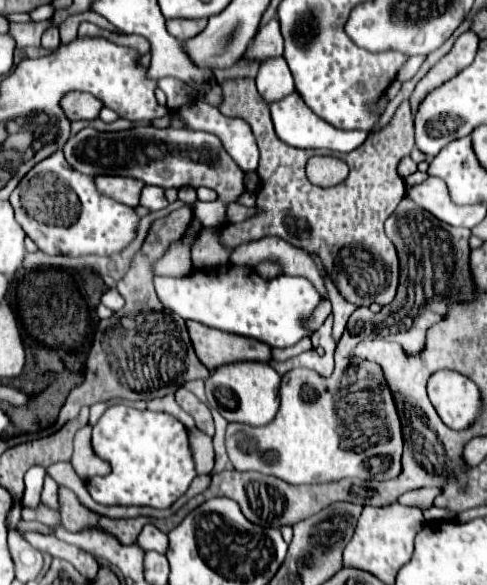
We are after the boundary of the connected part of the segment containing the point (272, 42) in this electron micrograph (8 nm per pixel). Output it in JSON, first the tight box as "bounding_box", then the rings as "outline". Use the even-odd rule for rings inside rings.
{"bounding_box":[244,19,282,61],"outline":[[[270,19],[266,25],[260,27],[252,43],[248,45],[248,51],[244,55],[246,61],[268,61],[272,57],[282,55],[282,35],[280,35],[280,25],[278,19]]]}

